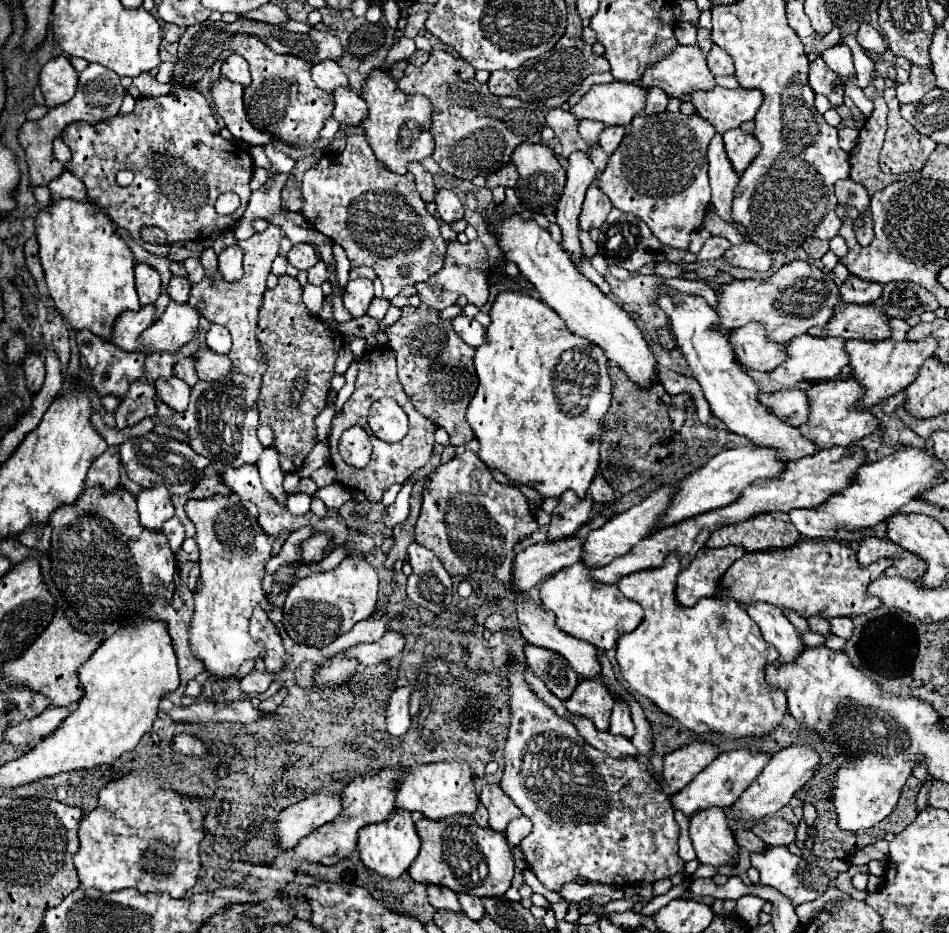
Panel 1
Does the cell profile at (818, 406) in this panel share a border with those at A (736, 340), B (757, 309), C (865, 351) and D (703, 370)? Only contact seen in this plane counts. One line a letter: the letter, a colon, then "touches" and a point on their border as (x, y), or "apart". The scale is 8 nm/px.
A: apart
B: apart
C: touches (861, 394)
D: touches (806, 438)

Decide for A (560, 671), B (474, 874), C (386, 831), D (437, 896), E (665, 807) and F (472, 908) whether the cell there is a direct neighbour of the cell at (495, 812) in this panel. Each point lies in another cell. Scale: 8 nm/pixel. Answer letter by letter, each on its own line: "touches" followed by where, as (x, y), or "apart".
A: apart
B: touches (496, 830)
C: apart
D: apart
E: touches (510, 798)
F: apart

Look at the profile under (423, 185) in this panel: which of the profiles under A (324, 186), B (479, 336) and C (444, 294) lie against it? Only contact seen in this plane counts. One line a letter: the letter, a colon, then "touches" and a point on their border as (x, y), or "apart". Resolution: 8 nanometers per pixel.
A: touches (416, 187)
B: apart
C: apart

